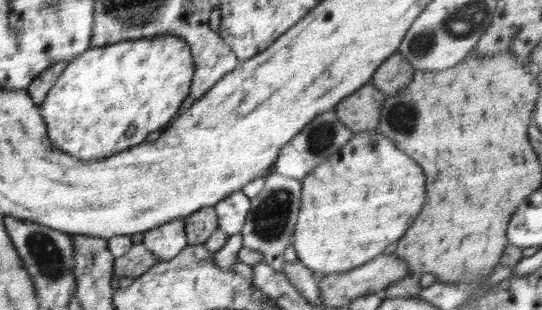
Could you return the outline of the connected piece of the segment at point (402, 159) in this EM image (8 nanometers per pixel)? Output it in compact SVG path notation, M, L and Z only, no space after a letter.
M379 131L353 134L350 141L301 181L301 205L293 235L297 259L317 274L333 274L350 271L378 257L388 245L396 243L418 217L426 201L424 179L422 167L404 151L396 149Z

